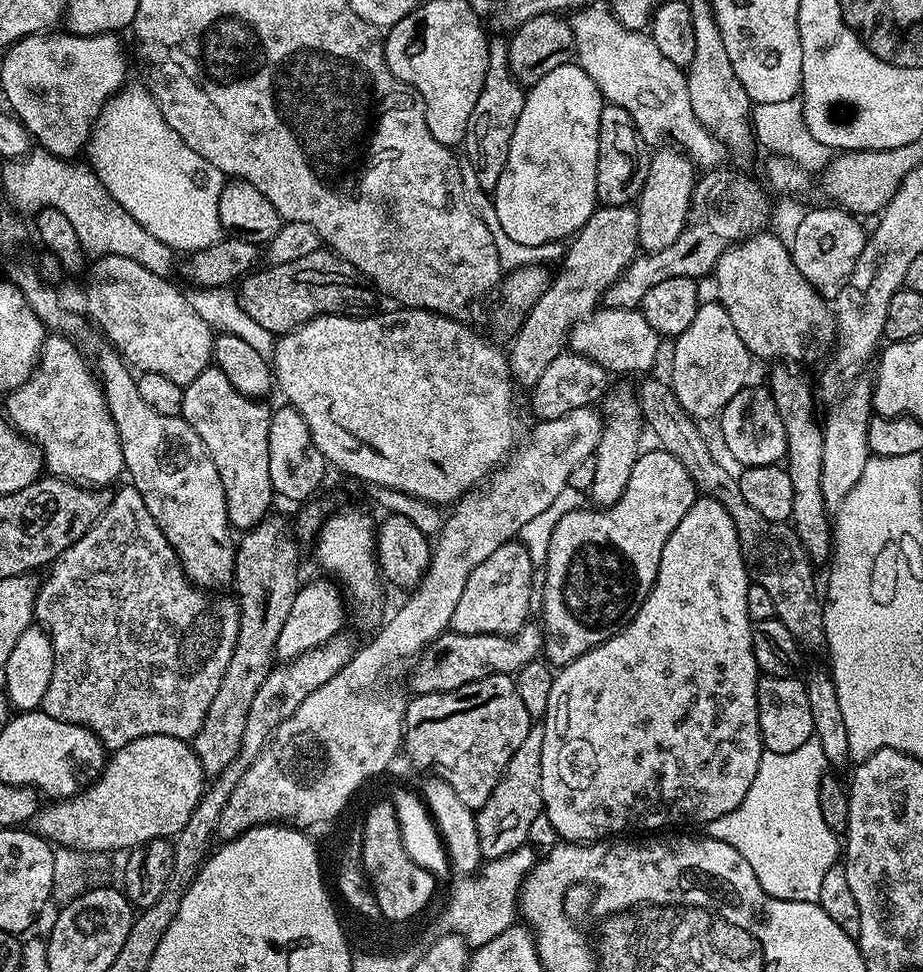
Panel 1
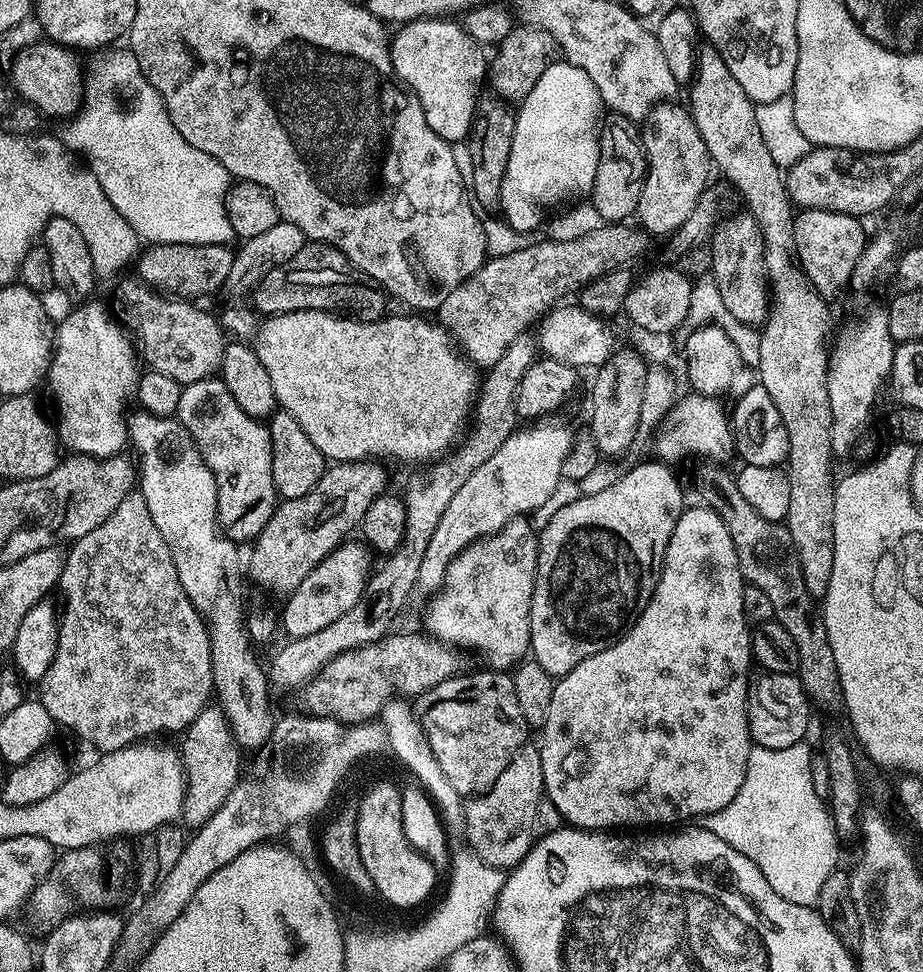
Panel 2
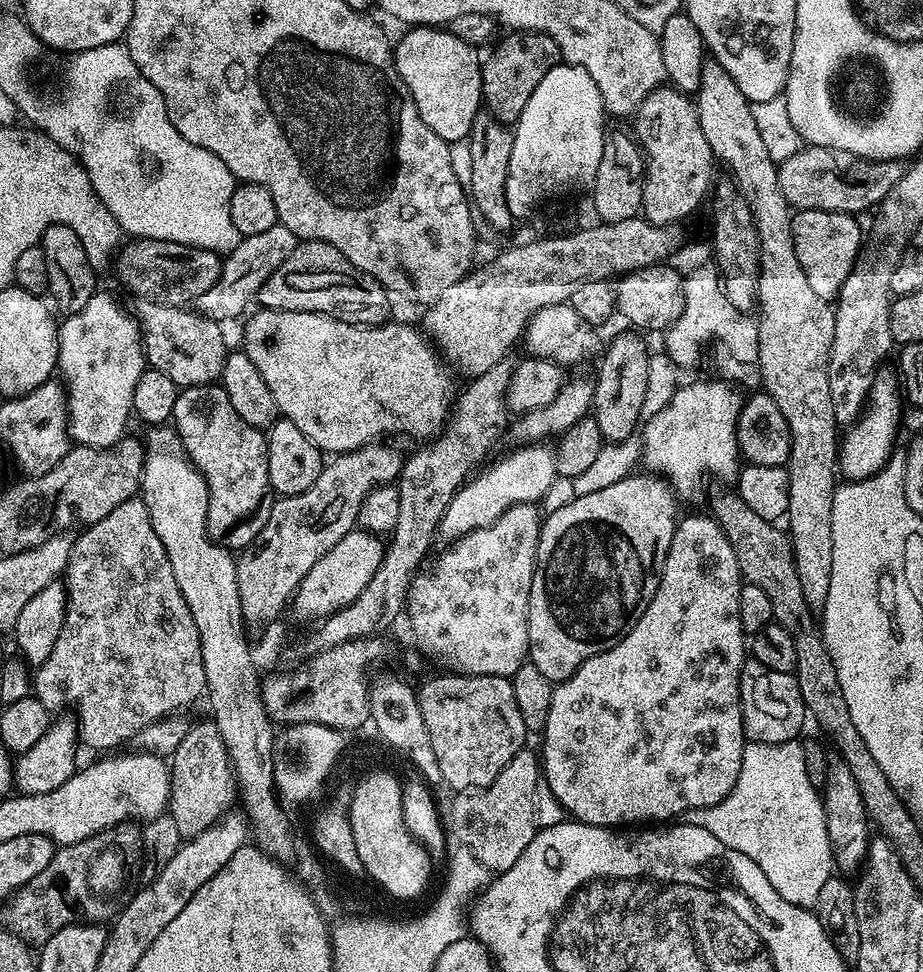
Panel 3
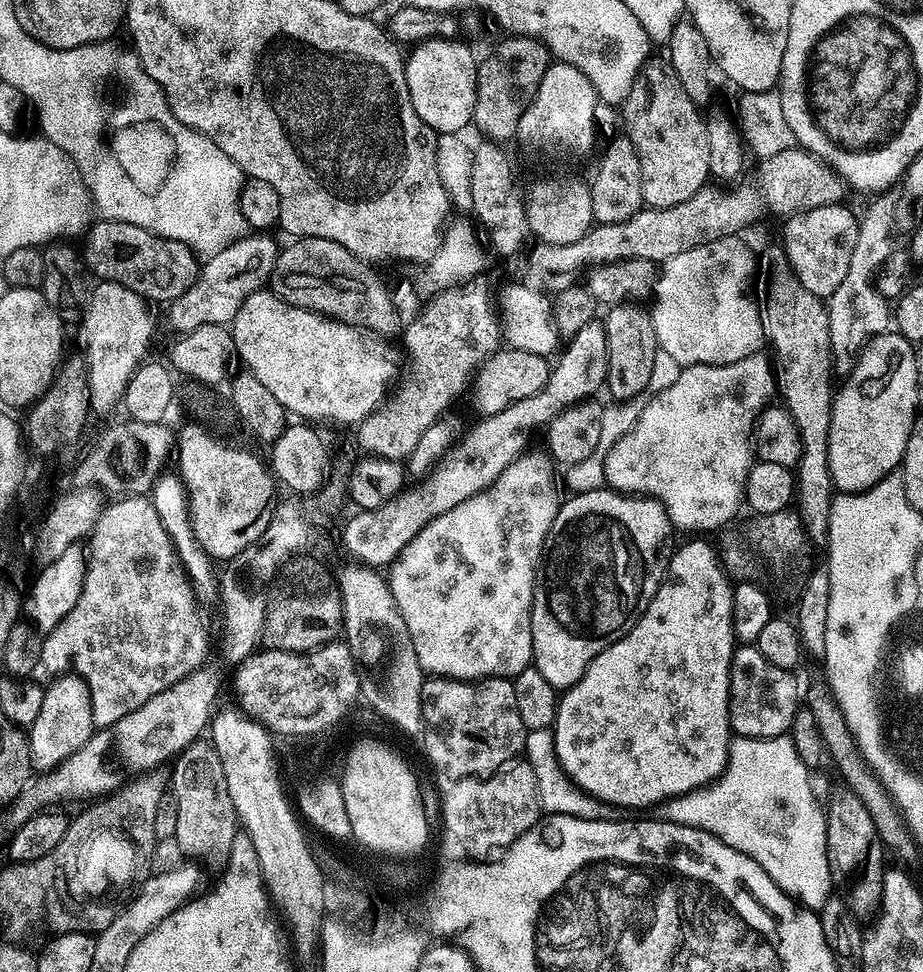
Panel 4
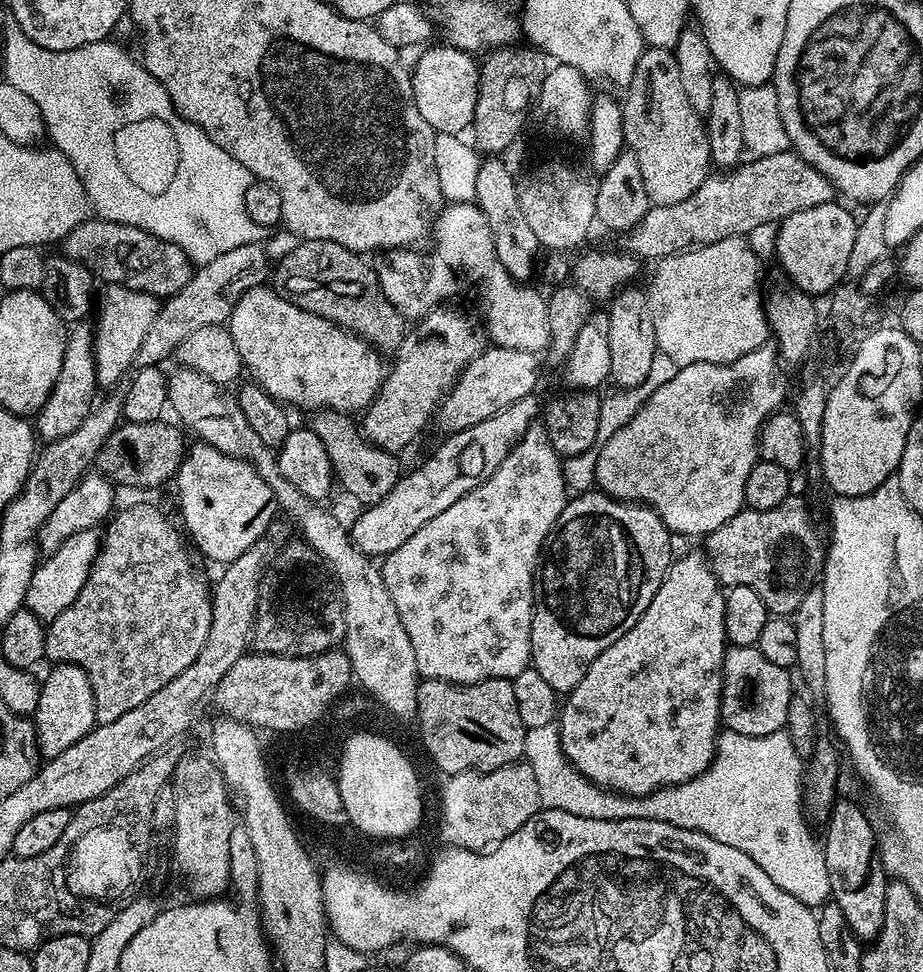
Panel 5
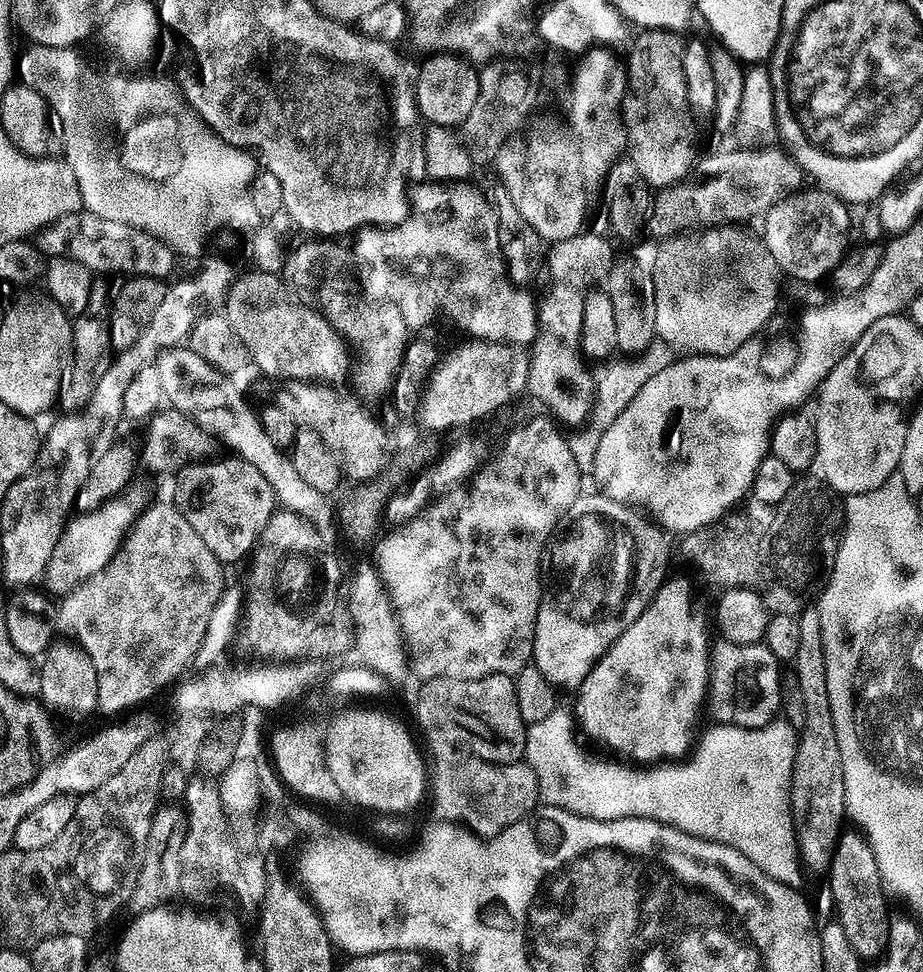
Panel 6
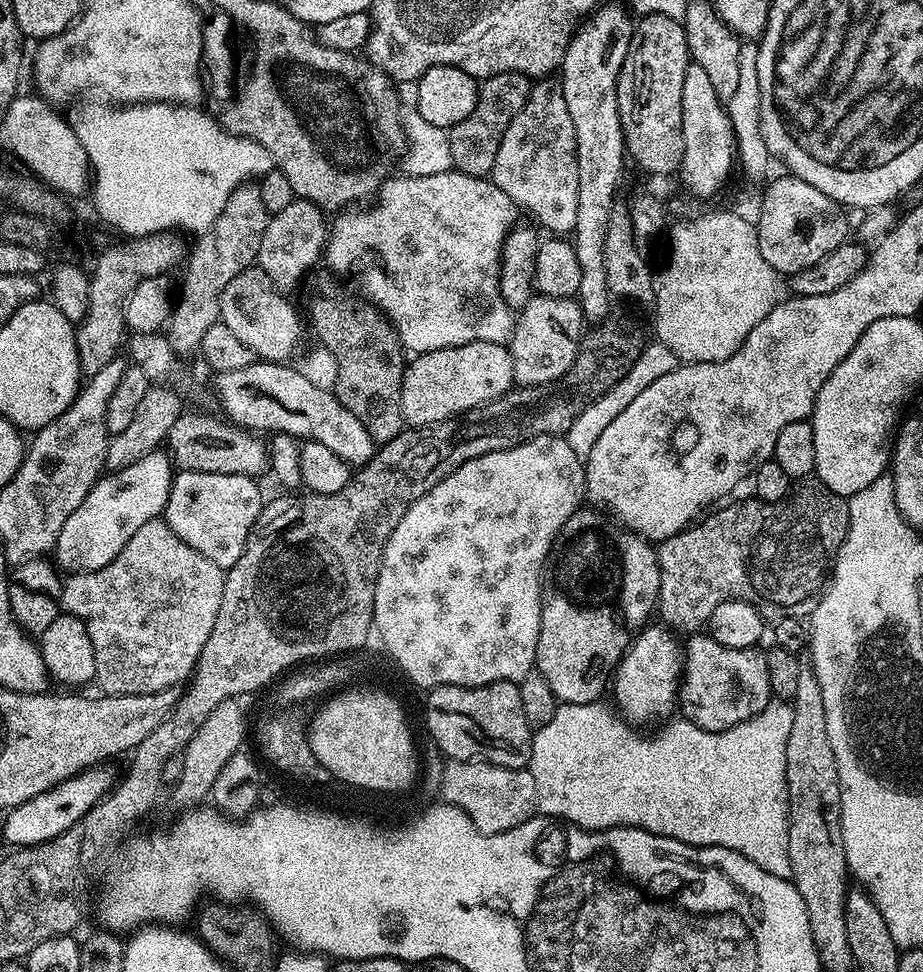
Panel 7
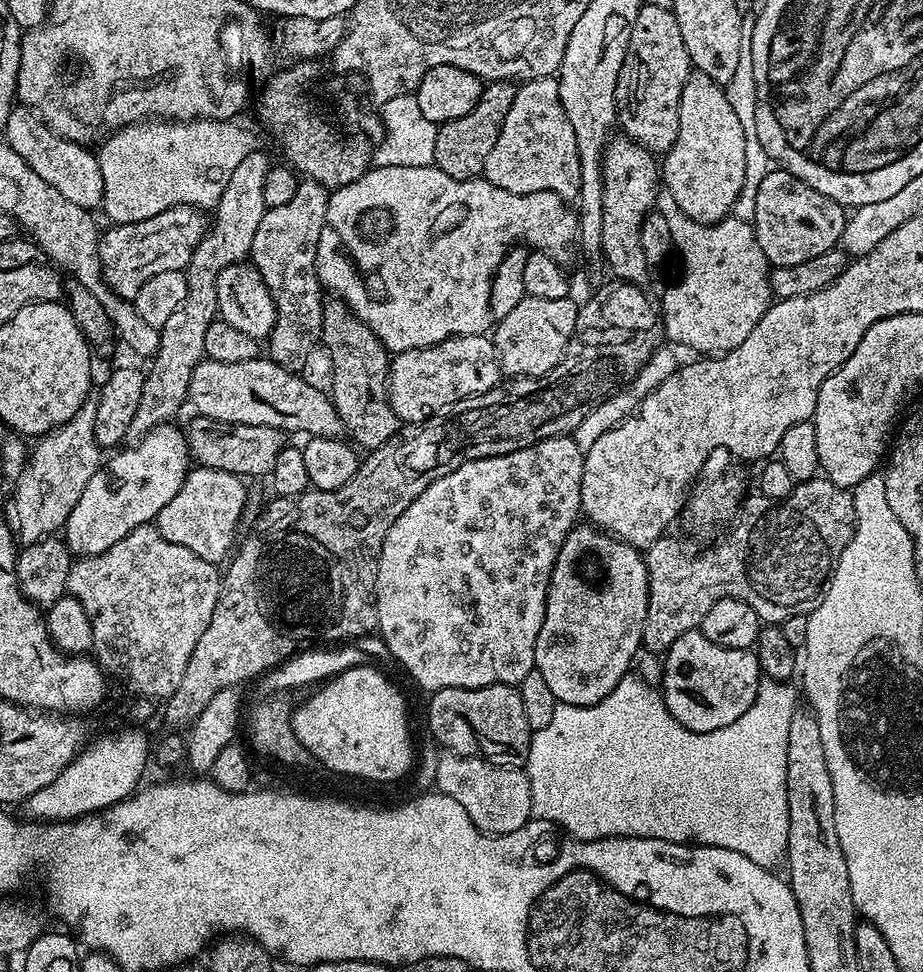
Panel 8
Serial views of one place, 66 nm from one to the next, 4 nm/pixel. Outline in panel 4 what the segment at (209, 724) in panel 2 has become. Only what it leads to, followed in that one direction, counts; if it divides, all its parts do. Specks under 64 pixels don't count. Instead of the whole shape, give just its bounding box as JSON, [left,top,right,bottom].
[170,738,238,858]

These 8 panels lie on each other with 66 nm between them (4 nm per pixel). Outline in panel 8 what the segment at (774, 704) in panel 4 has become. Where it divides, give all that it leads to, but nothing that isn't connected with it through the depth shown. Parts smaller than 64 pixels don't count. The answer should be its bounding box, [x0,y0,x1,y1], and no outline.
[658,630,762,732]

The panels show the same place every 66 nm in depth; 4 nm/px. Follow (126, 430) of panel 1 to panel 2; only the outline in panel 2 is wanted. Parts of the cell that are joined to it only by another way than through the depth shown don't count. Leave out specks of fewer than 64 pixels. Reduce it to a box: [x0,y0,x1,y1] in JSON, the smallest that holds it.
[126,410,274,749]

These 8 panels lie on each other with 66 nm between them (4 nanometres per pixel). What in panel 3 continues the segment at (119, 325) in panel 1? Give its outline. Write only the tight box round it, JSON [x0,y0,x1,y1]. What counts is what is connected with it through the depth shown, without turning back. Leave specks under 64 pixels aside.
[134,299,230,390]

